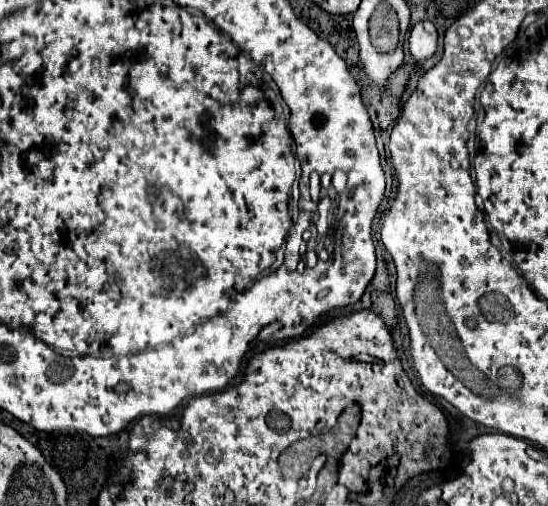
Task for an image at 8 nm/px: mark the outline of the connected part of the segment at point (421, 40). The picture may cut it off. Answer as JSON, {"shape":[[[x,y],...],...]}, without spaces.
{"shape":[[[430,20],[414,24],[410,30],[410,36],[408,36],[412,56],[416,60],[432,56],[436,52],[436,40],[438,40],[438,32]]]}

